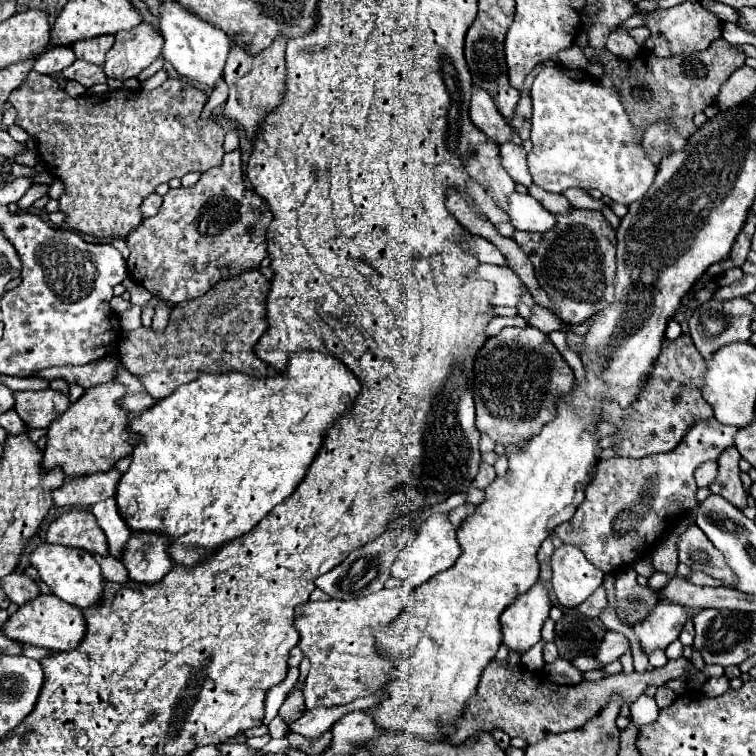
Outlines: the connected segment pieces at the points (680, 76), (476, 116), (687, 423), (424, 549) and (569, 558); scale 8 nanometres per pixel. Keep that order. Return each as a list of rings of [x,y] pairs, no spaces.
[[[724,38],[714,40],[708,50],[670,58],[658,58],[652,52],[642,50],[634,60],[622,60],[610,50],[594,50],[590,46],[584,48],[584,56],[604,66],[600,82],[604,86],[614,86],[620,92],[620,98],[624,96],[622,104],[630,114],[632,122],[638,124],[642,132],[646,130],[646,126],[658,120],[672,120],[678,132],[686,138],[690,138],[696,130],[692,116],[714,102],[722,82],[726,82],[734,70],[742,68],[746,60],[746,54],[740,52],[736,46],[728,44]]]
[[[472,86],[472,102],[470,102],[470,118],[476,128],[480,128],[488,138],[504,144],[512,140],[506,118],[496,110],[490,94],[484,88]]]
[[[680,336],[676,340],[664,340],[662,352],[656,358],[654,370],[650,378],[646,380],[646,386],[638,400],[626,408],[620,410],[622,418],[616,416],[616,402],[608,402],[604,406],[606,420],[618,426],[620,432],[620,450],[622,456],[630,458],[642,458],[650,454],[662,454],[672,452],[690,426],[694,426],[700,418],[710,418],[714,412],[710,404],[702,398],[702,374],[704,374],[704,358],[696,350],[690,336]]]
[[[446,512],[430,514],[420,524],[420,528],[416,532],[416,538],[396,558],[396,562],[392,566],[392,576],[398,578],[398,580],[408,582],[412,588],[418,588],[420,584],[428,582],[434,574],[438,574],[442,570],[448,570],[450,566],[454,566],[454,562],[456,562],[458,556],[460,556],[460,544],[456,540],[456,528],[448,520],[448,514]]]
[[[564,544],[554,550],[554,554],[552,554],[552,586],[554,586],[554,594],[558,598],[558,604],[562,608],[580,606],[584,600],[588,600],[594,594],[594,590],[602,584],[602,580],[604,580],[604,572],[600,568],[596,568],[594,564],[590,564],[590,560],[586,560],[584,552],[578,550],[576,546]]]

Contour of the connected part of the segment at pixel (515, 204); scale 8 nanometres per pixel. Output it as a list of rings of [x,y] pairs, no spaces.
[[[512,192],[508,196],[508,210],[506,214],[510,216],[510,224],[516,230],[526,230],[526,232],[548,232],[554,228],[556,218],[548,210],[544,210],[538,200],[534,200],[530,194],[518,194]]]

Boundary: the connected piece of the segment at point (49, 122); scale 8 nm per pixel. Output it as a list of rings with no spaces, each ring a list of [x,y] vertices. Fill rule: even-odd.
[[[30,72],[28,80],[24,80],[8,100],[18,110],[16,124],[36,136],[40,160],[66,186],[66,194],[58,200],[60,210],[66,214],[66,224],[98,238],[126,238],[142,222],[138,208],[158,184],[182,178],[188,172],[206,172],[208,168],[222,164],[224,158],[224,128],[216,116],[202,120],[202,110],[208,100],[206,92],[190,86],[182,78],[168,78],[150,92],[110,90],[106,94],[72,98],[58,88],[58,82],[52,76]]]

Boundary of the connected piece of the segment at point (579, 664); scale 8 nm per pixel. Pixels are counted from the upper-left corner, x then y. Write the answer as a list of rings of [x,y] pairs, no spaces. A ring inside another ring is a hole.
[[[580,656],[580,658],[574,660],[572,664],[574,664],[578,670],[582,670],[582,672],[586,672],[586,670],[602,670],[602,668],[604,668],[604,664],[598,664],[596,658],[592,658],[592,656]]]

